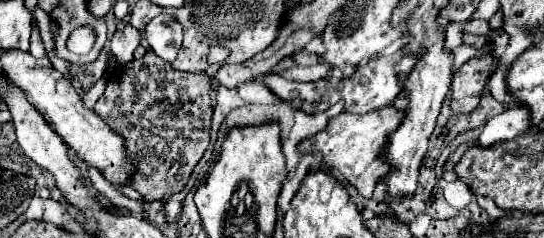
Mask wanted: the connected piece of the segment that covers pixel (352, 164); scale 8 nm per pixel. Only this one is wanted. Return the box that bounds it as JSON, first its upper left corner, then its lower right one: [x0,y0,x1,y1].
[299,104,403,198]

